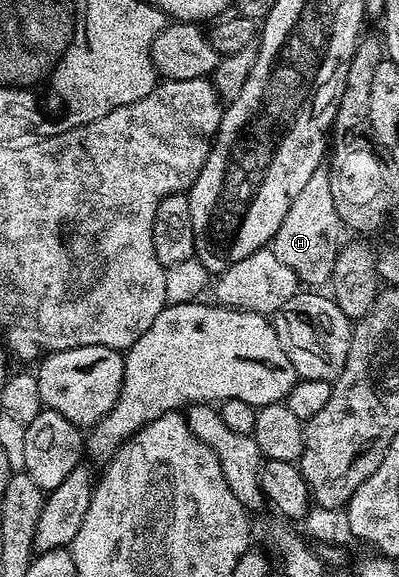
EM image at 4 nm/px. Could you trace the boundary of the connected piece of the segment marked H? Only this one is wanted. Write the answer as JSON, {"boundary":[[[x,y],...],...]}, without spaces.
{"boundary":[[[319,170],[310,174],[310,182],[290,202],[290,210],[286,210],[286,218],[282,218],[282,226],[274,234],[271,242],[272,253],[278,262],[294,270],[296,277],[308,286],[327,285],[332,279],[334,262],[342,247],[340,240],[342,221],[338,218],[338,210],[334,210],[334,194],[330,194],[330,178],[327,171]]]}

